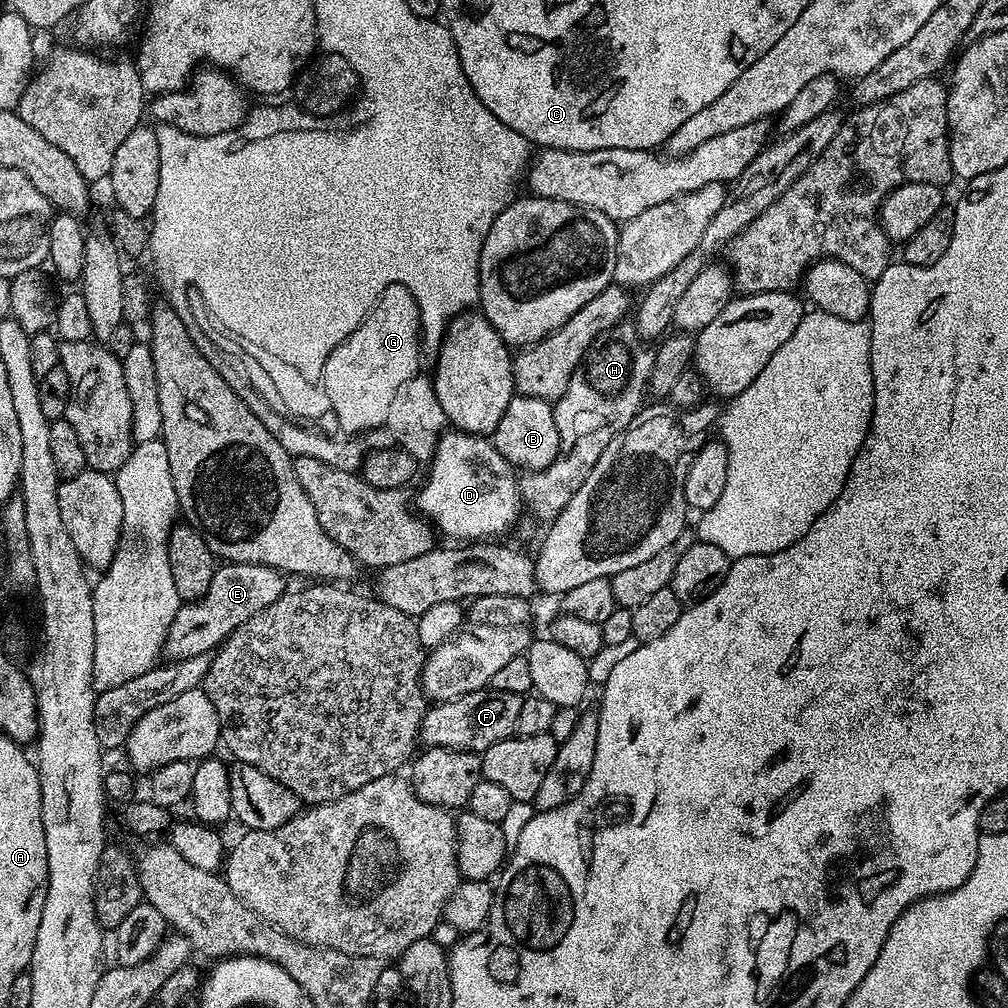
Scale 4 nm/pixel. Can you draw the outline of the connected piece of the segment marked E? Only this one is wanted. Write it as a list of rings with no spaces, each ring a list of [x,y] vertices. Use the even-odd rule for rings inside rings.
[[[221,563],[210,582],[210,590],[206,590],[204,597],[181,603],[174,614],[170,630],[164,639],[163,655],[172,662],[191,656],[208,656],[227,640],[230,633],[238,630],[238,626],[276,601],[286,591],[284,580],[285,573],[265,564]]]

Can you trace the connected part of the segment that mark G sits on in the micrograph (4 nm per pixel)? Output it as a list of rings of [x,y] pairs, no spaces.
[[[401,284],[386,286],[368,317],[358,326],[358,330],[346,337],[339,349],[330,353],[327,359],[328,393],[334,412],[339,415],[345,426],[345,433],[362,433],[383,425],[390,410],[390,402],[394,402],[403,384],[417,375],[419,368],[416,367],[421,367],[421,364],[420,308],[416,305],[414,294],[410,294],[410,290]]]

